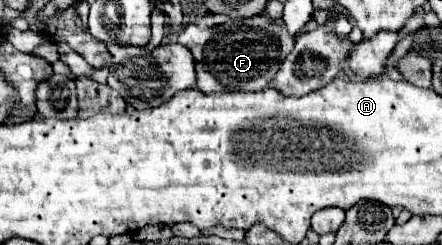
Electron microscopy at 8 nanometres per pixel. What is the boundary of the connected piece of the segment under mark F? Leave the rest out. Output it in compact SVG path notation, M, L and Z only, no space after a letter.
M256 16L252 20L246 20L242 24L236 24L236 30L224 30L222 26L212 26L204 28L198 24L188 24L180 34L178 34L178 44L186 46L196 64L196 88L204 94L212 92L236 92L236 90L246 90L246 92L258 92L264 90L274 74L280 68L280 62L294 50L296 38L286 30L282 20L272 20L270 16Z

